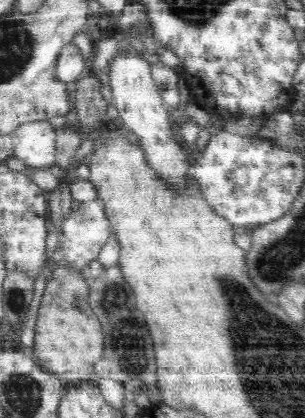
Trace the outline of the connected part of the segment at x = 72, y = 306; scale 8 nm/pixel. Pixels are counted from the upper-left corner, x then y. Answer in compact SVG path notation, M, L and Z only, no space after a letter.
M53 265L52 280L46 282L41 297L34 329L34 346L30 354L45 370L61 379L92 379L94 382L94 364L104 354L104 337L101 323L88 302L89 284L81 273L73 272L65 265Z

